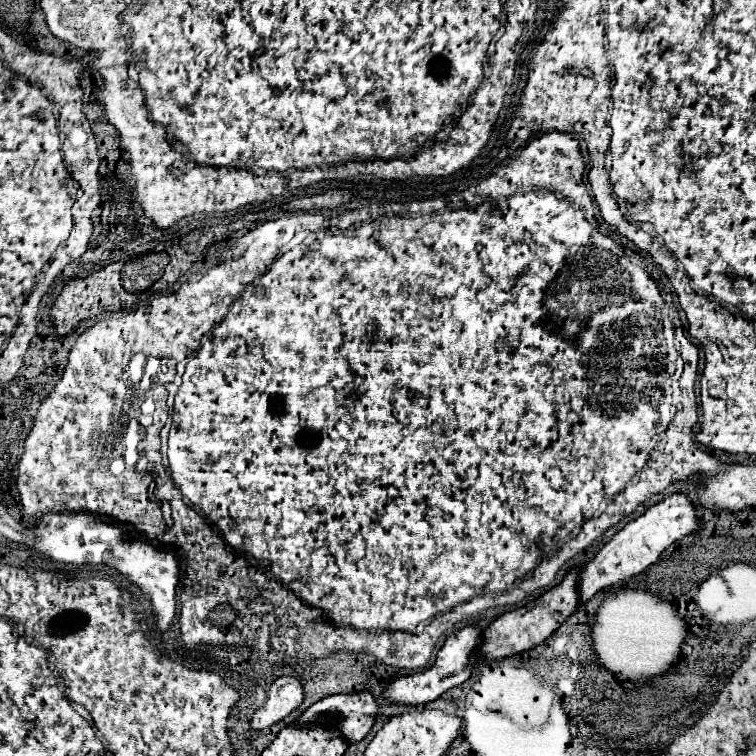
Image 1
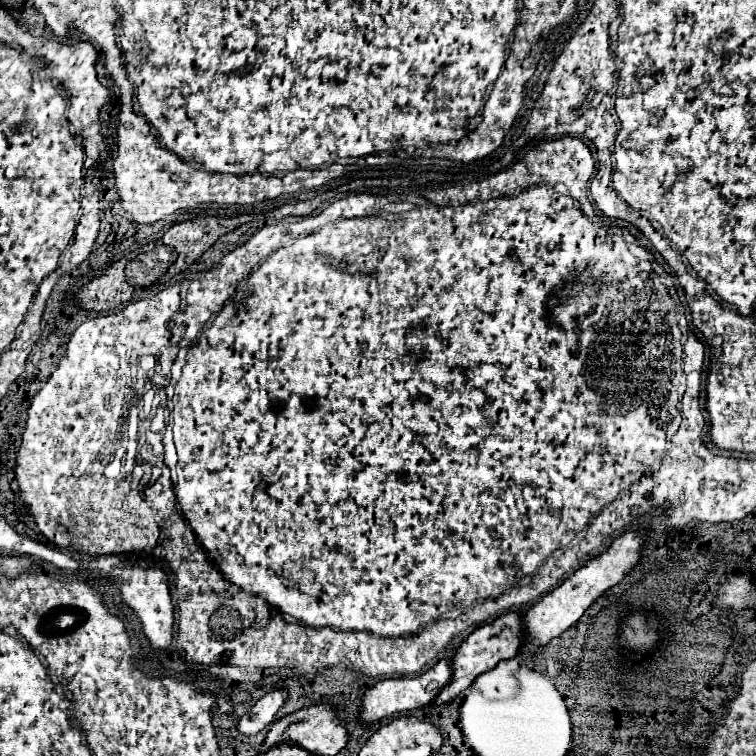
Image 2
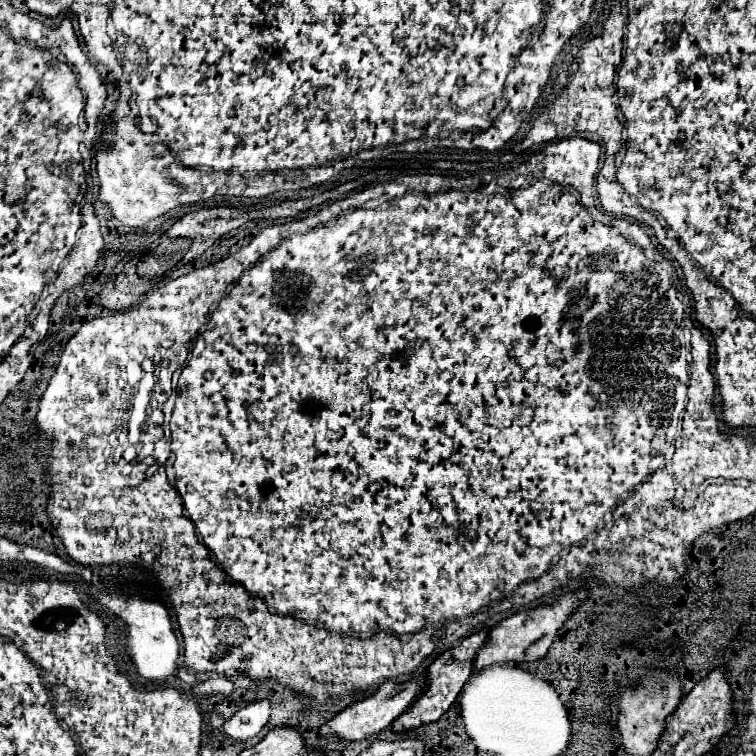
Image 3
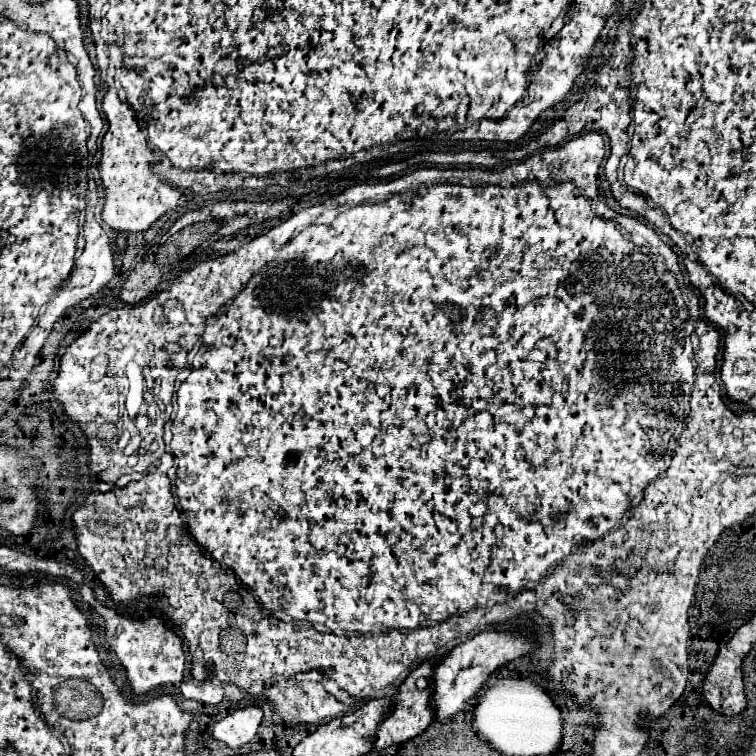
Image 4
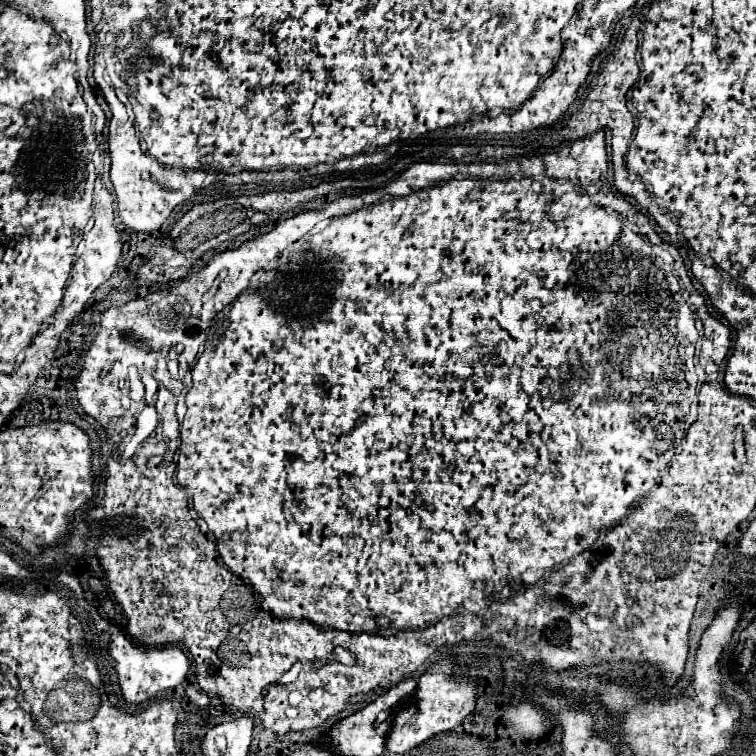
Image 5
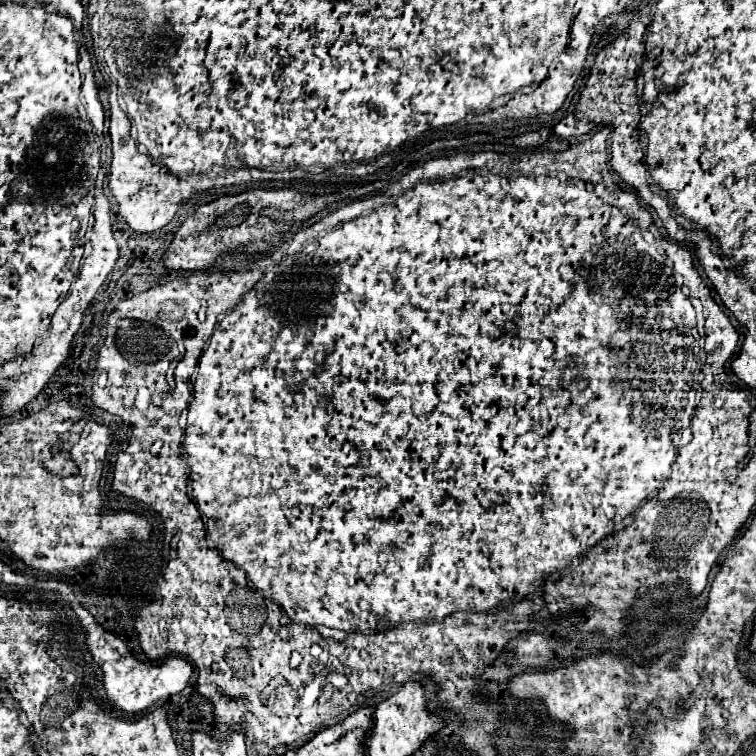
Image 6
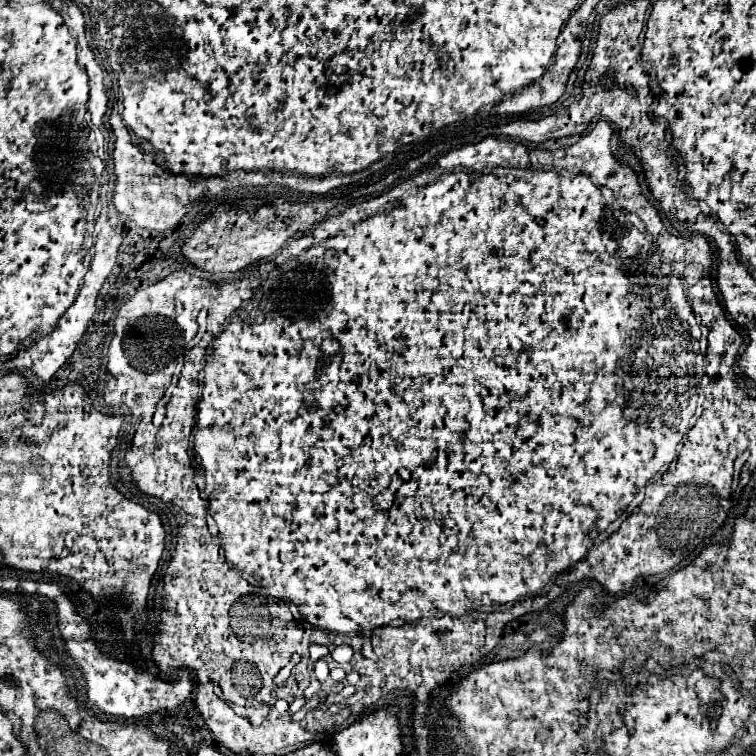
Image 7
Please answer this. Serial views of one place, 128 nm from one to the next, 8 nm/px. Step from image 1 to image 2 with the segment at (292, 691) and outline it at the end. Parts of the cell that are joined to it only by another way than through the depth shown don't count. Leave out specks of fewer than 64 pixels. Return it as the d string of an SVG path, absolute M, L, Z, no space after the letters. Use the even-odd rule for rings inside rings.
M276 688L270 690L264 698L260 698L254 708L240 718L238 722L238 730L246 736L254 736L260 730L264 730L268 724L272 724L274 714L284 706L284 702L288 700L288 692L284 688Z

